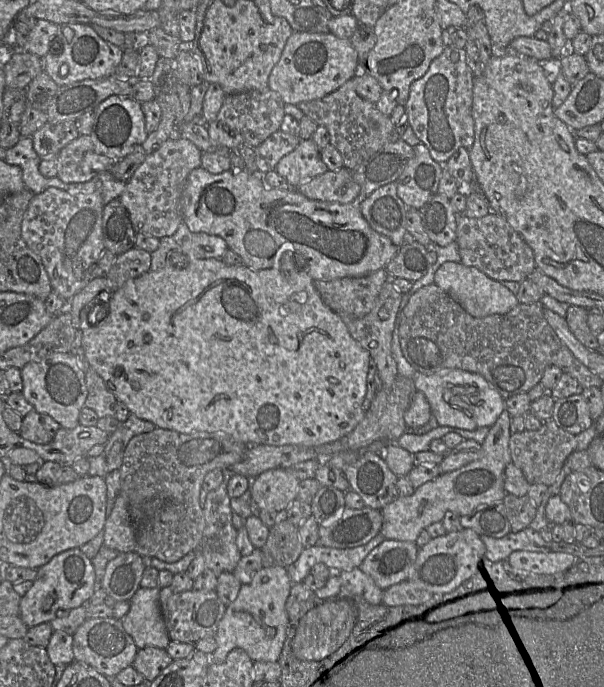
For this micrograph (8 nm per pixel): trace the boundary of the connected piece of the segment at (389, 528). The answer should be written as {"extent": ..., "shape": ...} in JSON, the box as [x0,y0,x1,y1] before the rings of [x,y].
{"extent":[380,409,512,542],"shape":[[[506,409],[503,410],[498,420],[490,430],[482,444],[483,455],[455,471],[441,474],[435,479],[428,481],[416,488],[414,493],[406,497],[397,497],[390,504],[386,505],[382,510],[383,524],[380,534],[386,539],[416,542],[419,534],[433,523],[443,520],[447,512],[453,512],[459,516],[465,516],[472,513],[476,508],[482,505],[495,504],[502,502],[506,495],[504,490],[504,471],[506,466],[512,462],[509,451],[510,422],[511,416]]]}

